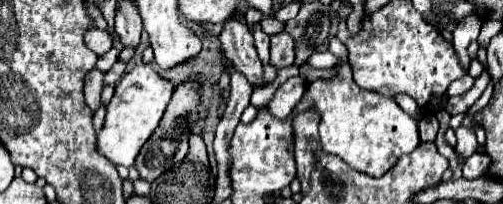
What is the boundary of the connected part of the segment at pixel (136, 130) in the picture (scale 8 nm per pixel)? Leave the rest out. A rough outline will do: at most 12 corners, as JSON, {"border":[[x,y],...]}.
{"border":[[151,65],[125,73],[95,141],[131,167],[159,125],[173,83]]}

